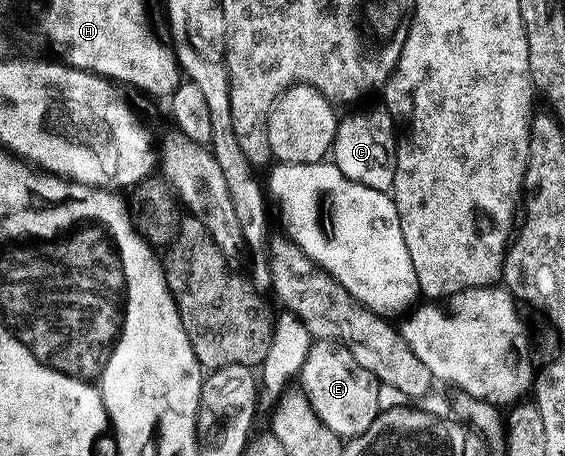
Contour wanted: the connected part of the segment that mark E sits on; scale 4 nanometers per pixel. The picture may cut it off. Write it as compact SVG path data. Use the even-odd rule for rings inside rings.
M315 339L300 373L301 391L305 392L320 422L339 438L364 434L380 411L377 396L380 382L360 362L353 352L336 340Z

